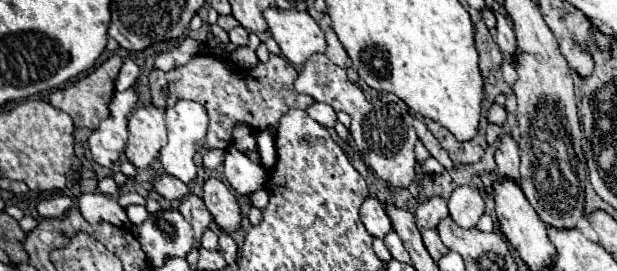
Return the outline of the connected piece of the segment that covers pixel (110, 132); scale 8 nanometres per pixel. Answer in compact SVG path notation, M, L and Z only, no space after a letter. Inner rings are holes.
M126 89L122 93L114 93L112 103L108 107L108 119L102 119L98 129L88 137L88 147L92 159L104 167L112 167L122 155L128 139L128 113L136 105L134 89Z

